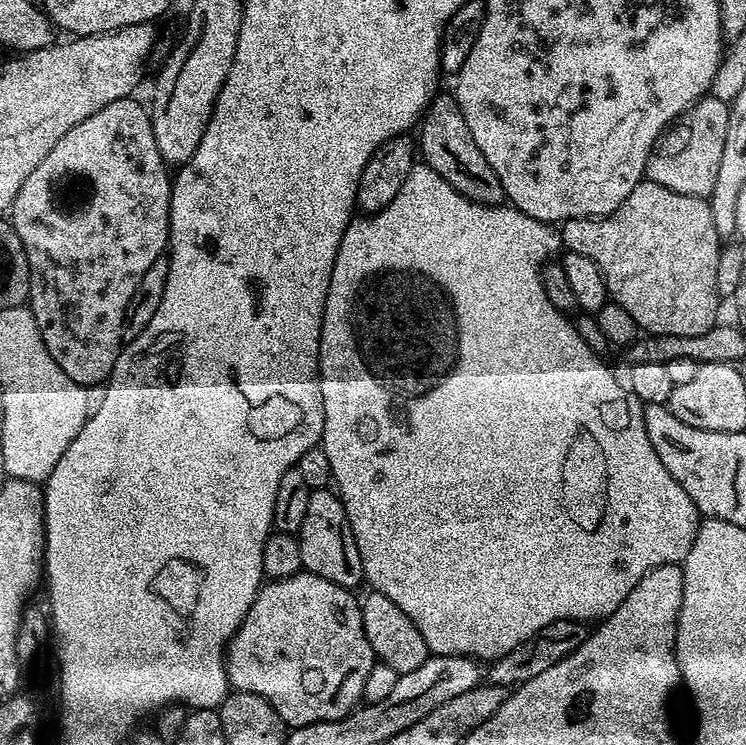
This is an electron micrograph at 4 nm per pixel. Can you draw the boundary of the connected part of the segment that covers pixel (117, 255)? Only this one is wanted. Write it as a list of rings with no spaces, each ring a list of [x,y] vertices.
[[[136,98],[110,102],[110,106],[102,106],[90,118],[78,122],[74,130],[66,130],[62,138],[58,138],[58,143],[54,145],[54,150],[38,162],[34,169],[34,174],[22,182],[22,190],[14,198],[10,209],[10,223],[12,229],[18,234],[22,246],[26,250],[26,262],[28,263],[28,281],[30,290],[28,291],[28,304],[34,314],[34,322],[38,322],[38,330],[42,334],[42,342],[46,342],[46,350],[50,350],[50,358],[58,362],[62,374],[70,378],[70,382],[78,382],[85,386],[91,384],[103,385],[108,376],[114,370],[114,362],[118,358],[122,347],[122,337],[124,335],[124,315],[126,306],[130,306],[130,298],[134,298],[134,290],[142,282],[142,274],[154,266],[154,262],[159,256],[165,255],[168,246],[168,215],[170,214],[170,198],[172,197],[172,180],[169,169],[164,163],[162,154],[158,150],[158,142],[154,142],[154,130],[152,129],[152,117],[149,109],[144,108],[136,101]]]

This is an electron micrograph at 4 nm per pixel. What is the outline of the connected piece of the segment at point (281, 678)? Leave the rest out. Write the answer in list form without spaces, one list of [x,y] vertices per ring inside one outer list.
[[[303,570],[290,578],[268,580],[228,643],[226,667],[229,685],[237,692],[266,698],[289,729],[348,716],[361,703],[366,677],[377,663],[370,642],[366,642],[360,600],[352,596],[355,595],[349,589]]]

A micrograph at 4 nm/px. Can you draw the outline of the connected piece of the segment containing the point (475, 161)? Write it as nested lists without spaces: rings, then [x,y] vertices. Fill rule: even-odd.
[[[433,95],[419,121],[420,140],[418,136],[418,152],[423,163],[430,165],[458,194],[470,198],[479,204],[499,205],[505,199],[502,182],[498,174],[494,174],[494,166],[486,162],[482,150],[478,150],[478,142],[474,142],[474,134],[470,134],[470,126],[466,126],[466,118],[462,118],[462,110],[458,106],[455,95]]]

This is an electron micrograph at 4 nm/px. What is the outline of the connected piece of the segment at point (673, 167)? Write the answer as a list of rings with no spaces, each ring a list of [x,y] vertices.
[[[709,94],[686,109],[656,141],[656,147],[644,167],[645,177],[678,194],[711,196],[714,182],[718,182],[718,165],[722,162],[722,150],[726,146],[726,130],[730,126],[729,107],[727,99],[719,100],[715,94]]]

